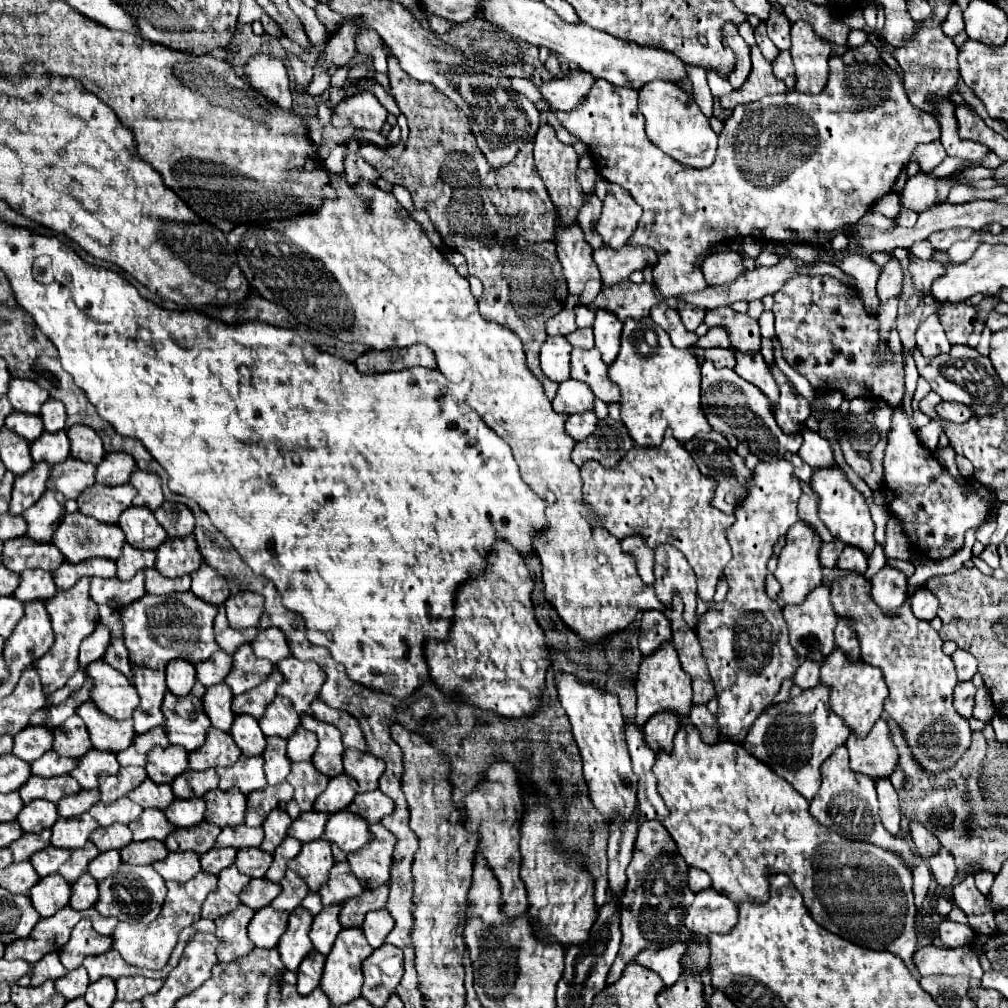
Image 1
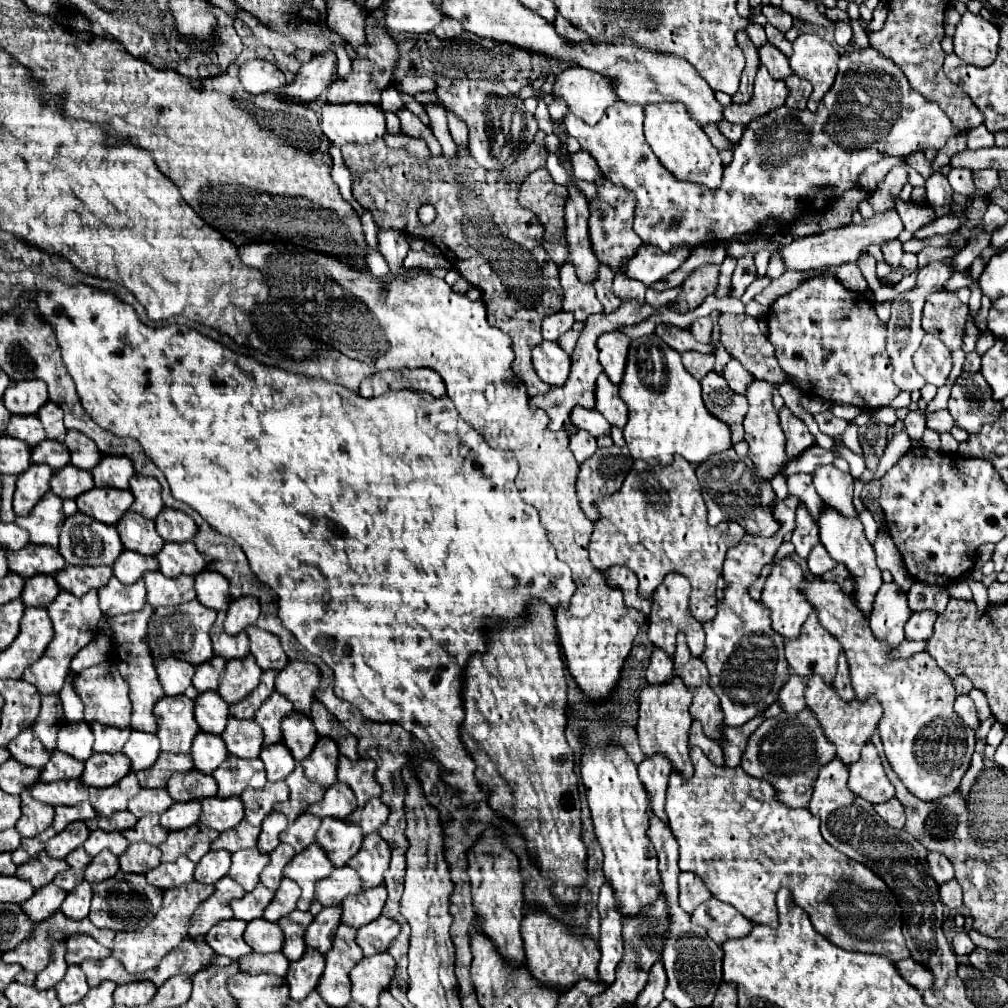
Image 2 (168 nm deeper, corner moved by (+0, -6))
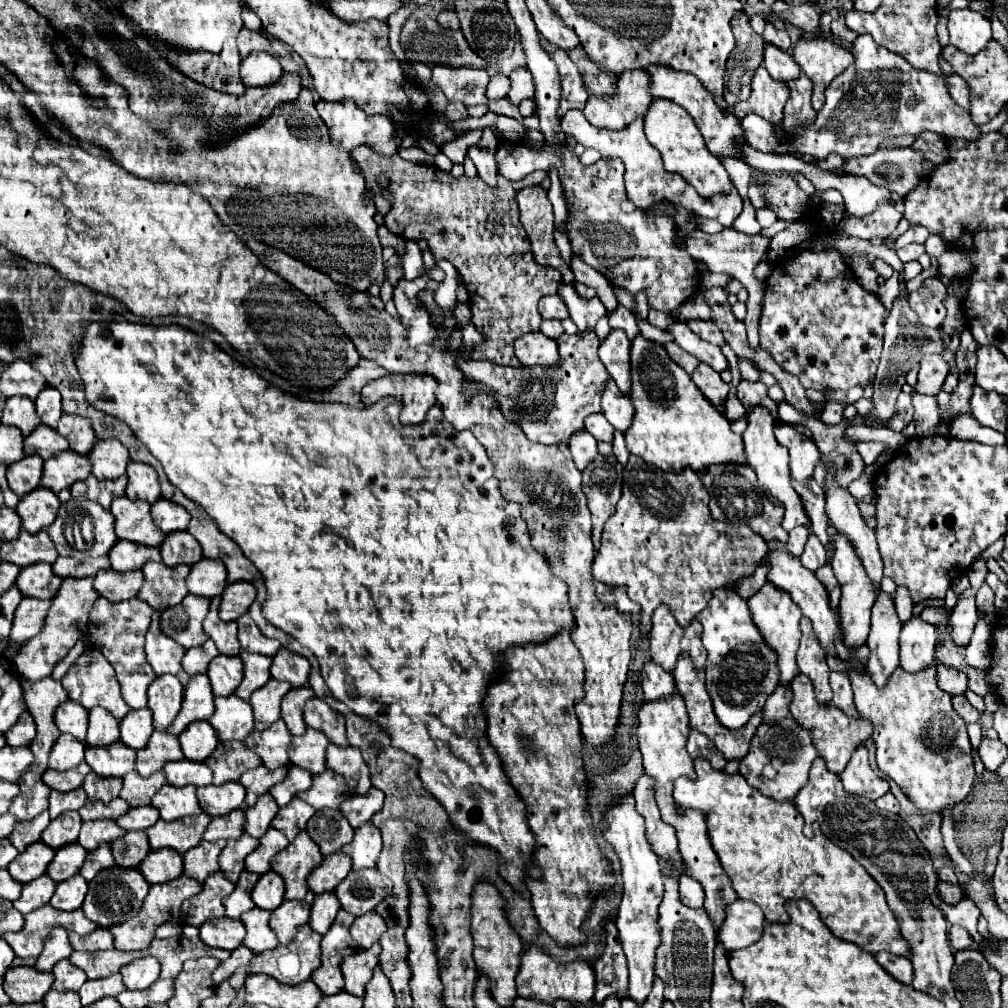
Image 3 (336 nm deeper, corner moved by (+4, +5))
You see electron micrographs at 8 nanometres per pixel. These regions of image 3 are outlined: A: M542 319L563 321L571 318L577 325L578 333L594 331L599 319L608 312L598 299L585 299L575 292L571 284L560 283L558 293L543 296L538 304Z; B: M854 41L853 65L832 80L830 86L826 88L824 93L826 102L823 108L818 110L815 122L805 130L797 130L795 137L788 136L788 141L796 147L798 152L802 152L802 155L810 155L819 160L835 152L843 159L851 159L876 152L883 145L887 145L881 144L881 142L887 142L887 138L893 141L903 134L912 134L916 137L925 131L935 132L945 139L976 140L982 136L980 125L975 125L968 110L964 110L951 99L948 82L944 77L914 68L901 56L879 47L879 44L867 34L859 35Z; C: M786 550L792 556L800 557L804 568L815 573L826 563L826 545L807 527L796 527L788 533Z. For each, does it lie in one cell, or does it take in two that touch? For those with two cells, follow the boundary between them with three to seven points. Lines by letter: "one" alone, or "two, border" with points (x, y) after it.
A: two, border (558, 293), (558, 296), (566, 305), (570, 317)
B: one
C: two, border (809, 532), (804, 545), (800, 557)

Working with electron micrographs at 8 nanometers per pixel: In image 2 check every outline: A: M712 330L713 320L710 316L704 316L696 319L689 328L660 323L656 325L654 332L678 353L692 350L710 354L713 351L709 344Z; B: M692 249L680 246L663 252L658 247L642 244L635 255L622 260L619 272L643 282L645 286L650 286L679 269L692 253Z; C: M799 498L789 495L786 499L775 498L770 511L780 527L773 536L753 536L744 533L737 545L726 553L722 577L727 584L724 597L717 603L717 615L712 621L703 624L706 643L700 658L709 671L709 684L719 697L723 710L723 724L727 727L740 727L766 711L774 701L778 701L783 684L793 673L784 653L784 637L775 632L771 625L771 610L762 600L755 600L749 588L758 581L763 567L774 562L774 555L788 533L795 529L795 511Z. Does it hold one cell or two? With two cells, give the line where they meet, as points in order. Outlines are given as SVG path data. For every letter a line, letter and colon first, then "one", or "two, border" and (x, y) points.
A: two, border (688, 328), (688, 331), (696, 340), (708, 344)
B: one
C: one

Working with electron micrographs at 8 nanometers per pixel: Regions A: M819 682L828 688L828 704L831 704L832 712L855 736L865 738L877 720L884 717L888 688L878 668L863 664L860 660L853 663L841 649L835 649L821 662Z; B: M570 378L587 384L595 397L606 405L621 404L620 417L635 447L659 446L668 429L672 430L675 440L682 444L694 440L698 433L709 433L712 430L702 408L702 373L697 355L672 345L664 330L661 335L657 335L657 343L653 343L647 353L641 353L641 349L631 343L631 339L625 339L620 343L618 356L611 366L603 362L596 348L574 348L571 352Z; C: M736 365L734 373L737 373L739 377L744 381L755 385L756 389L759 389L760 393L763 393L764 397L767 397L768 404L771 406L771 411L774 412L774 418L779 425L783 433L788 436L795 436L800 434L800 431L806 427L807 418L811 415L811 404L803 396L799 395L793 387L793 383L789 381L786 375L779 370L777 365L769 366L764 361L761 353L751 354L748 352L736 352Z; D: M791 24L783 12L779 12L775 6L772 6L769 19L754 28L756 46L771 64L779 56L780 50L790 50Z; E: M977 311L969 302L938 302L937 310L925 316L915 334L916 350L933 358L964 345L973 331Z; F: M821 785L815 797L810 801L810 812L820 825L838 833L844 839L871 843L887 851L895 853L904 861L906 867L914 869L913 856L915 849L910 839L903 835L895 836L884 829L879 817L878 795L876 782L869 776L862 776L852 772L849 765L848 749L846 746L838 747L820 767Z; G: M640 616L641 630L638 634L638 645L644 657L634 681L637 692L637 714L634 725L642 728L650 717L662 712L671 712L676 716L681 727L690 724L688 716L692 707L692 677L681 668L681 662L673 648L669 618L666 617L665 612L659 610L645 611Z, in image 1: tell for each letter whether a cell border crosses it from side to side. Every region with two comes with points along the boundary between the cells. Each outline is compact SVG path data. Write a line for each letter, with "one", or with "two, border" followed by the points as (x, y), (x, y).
A: one
B: two, border (608, 366), (608, 377), (619, 388), (620, 402)
C: two, border (770, 366), (770, 373), (779, 391), (779, 398), (774, 412)
D: two, border (764, 21), (767, 36), (779, 50)
E: two, border (933, 315), (938, 318), (946, 339), (952, 347)
F: one
G: two, border (671, 643), (665, 642), (652, 654), (644, 656)

